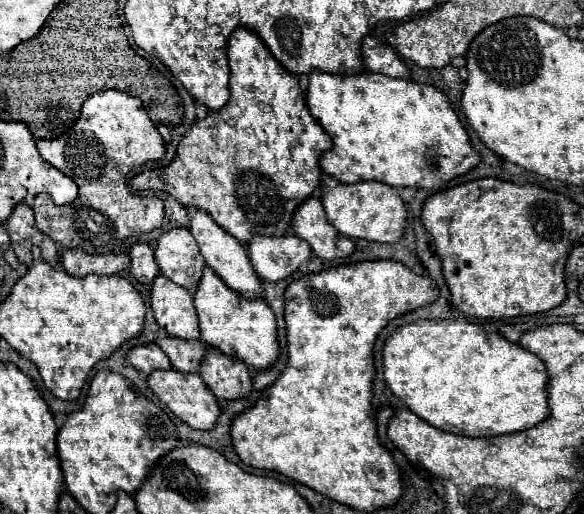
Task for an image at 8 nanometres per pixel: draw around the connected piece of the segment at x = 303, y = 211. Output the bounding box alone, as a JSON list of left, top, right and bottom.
[291,198,355,260]

